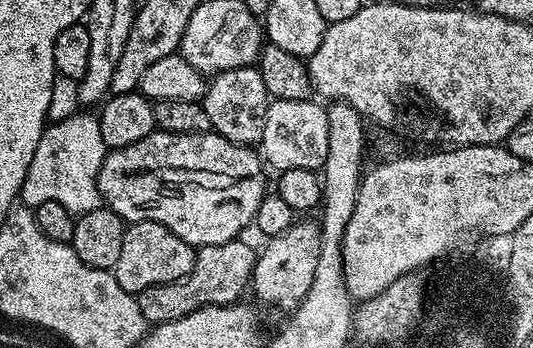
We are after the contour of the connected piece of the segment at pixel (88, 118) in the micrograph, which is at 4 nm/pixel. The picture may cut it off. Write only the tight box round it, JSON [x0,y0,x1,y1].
[20,112,107,216]

